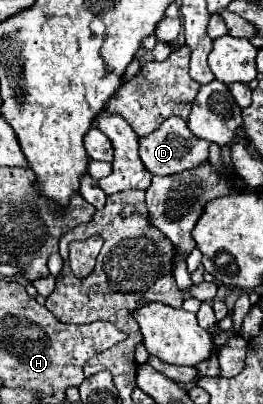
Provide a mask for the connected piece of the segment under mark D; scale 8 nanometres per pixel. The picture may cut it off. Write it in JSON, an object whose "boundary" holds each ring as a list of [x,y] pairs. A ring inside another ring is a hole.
{"boundary":[[[169,117],[153,133],[139,137],[139,157],[151,175],[167,177],[167,175],[175,175],[175,173],[181,173],[187,169],[195,169],[197,165],[207,163],[209,161],[209,141],[195,137],[189,131],[185,119]]]}

